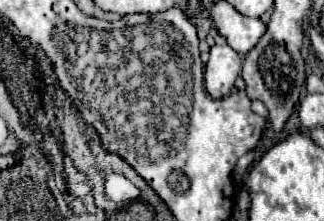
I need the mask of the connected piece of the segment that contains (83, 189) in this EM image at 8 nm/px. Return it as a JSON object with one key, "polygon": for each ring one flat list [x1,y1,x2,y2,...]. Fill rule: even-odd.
{"polygon":[[67,155,63,157,63,179,65,179,65,183,67,183,67,189,69,189,73,195,77,195,77,197,83,199,83,201,91,199,91,185,87,185,85,175,75,167,73,159,67,157]]}

